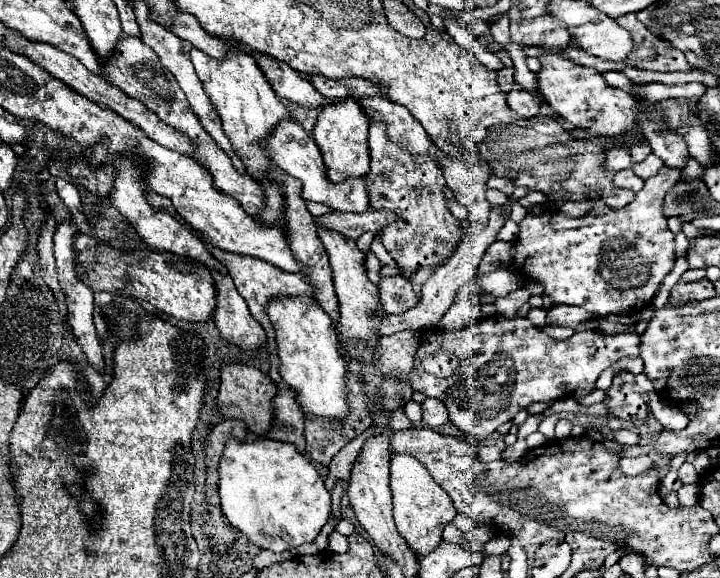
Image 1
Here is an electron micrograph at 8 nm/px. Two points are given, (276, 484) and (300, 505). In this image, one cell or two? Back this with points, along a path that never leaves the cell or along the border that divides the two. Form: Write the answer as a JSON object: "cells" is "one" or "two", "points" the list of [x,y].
{"cells":"one","points":[[287,498]]}

